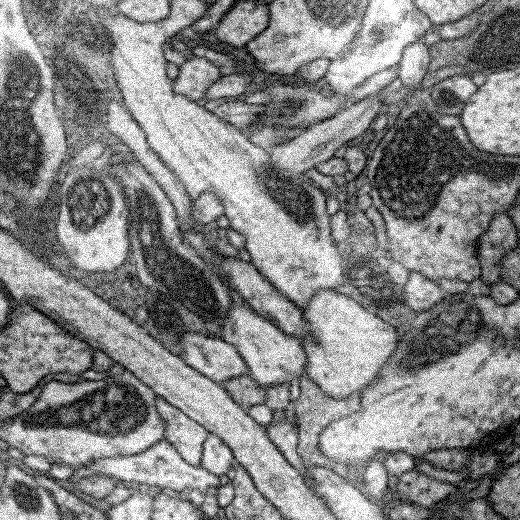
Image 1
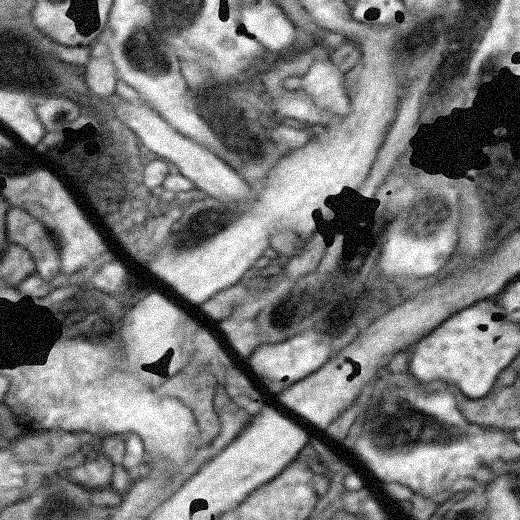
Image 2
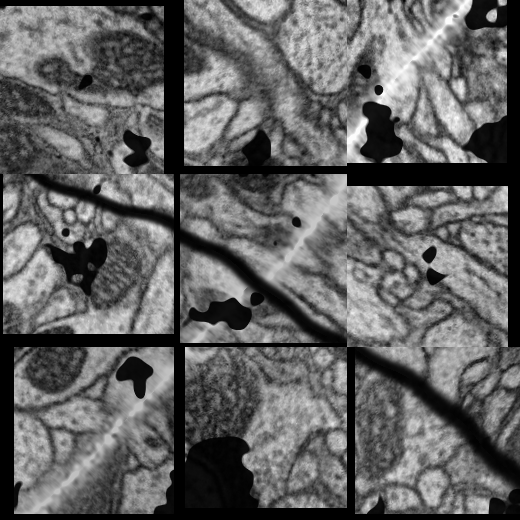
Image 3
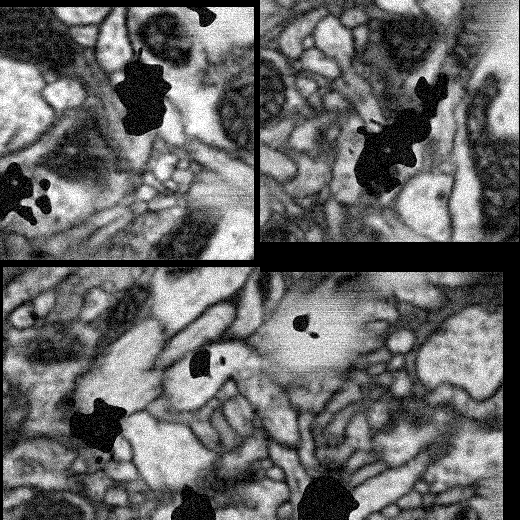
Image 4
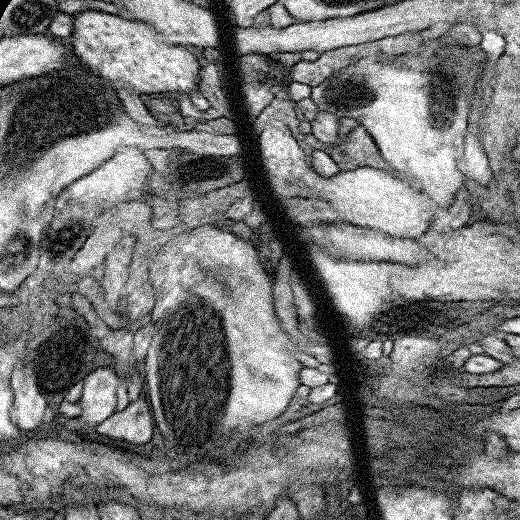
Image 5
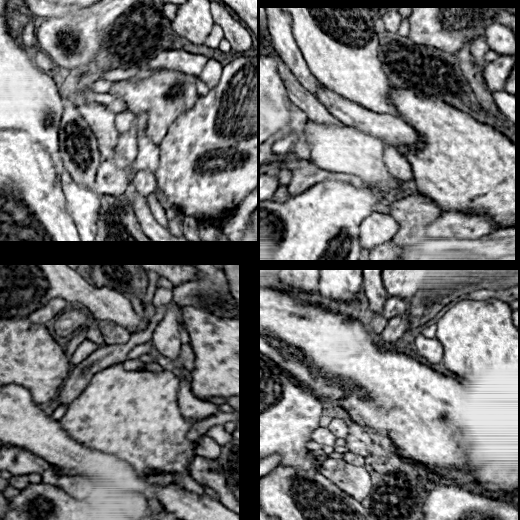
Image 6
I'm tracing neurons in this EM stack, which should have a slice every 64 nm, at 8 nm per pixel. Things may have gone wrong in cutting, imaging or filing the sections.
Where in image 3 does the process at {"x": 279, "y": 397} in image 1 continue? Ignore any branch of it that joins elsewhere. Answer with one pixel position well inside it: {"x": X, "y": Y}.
{"x": 395, "y": 282}

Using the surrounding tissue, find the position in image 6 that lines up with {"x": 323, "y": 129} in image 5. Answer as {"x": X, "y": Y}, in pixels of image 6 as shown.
{"x": 264, "y": 179}

